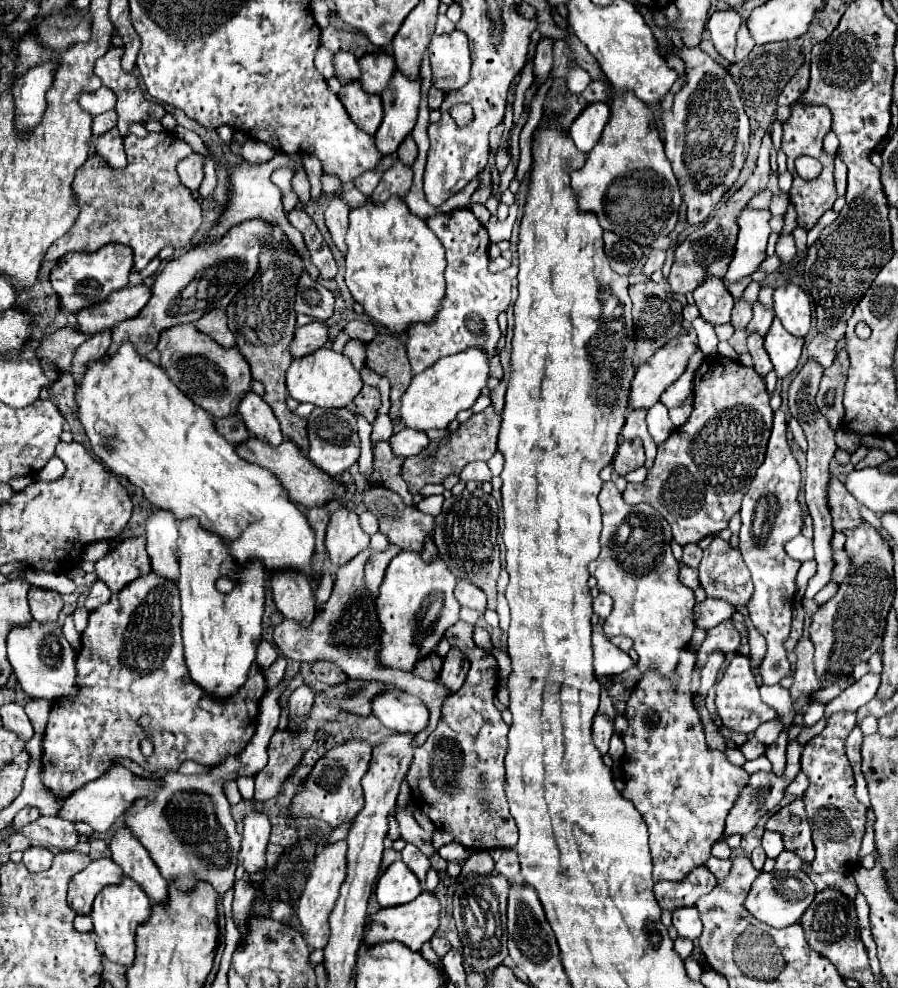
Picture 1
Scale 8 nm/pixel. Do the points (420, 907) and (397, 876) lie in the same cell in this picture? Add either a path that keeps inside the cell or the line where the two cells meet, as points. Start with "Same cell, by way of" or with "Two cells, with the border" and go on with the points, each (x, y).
Two cells, with the border (381, 908), (410, 903), (418, 895), (421, 895), (423, 890)

